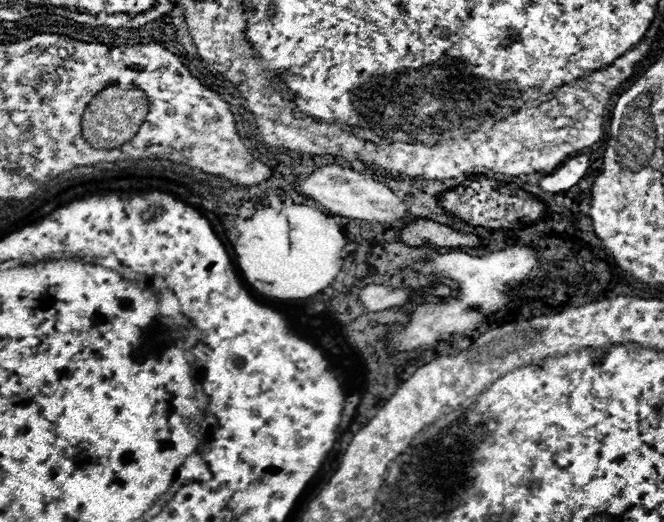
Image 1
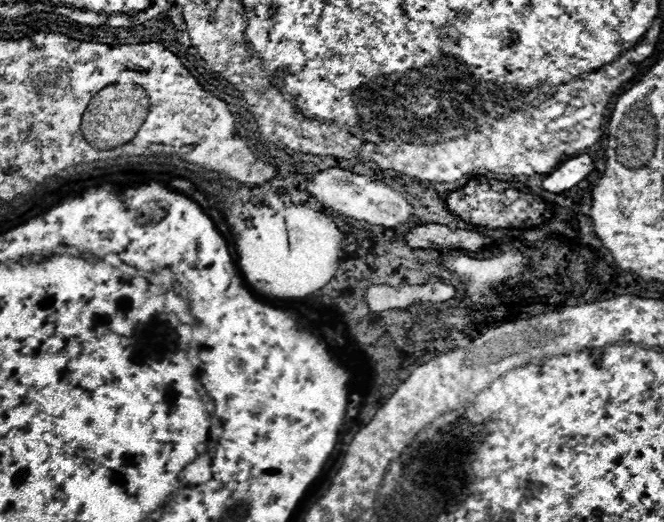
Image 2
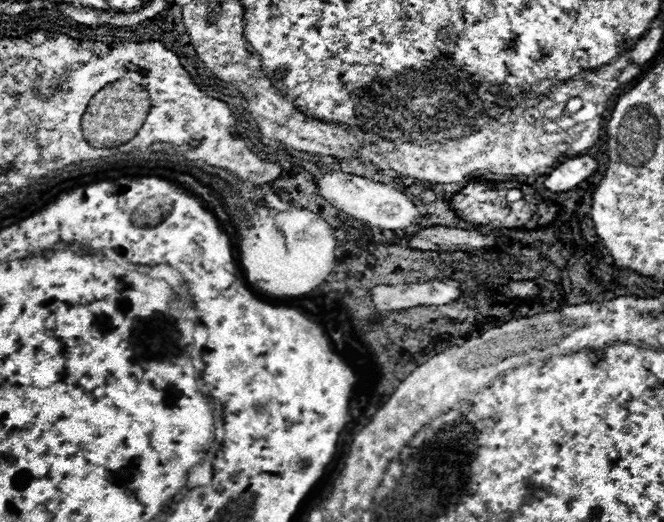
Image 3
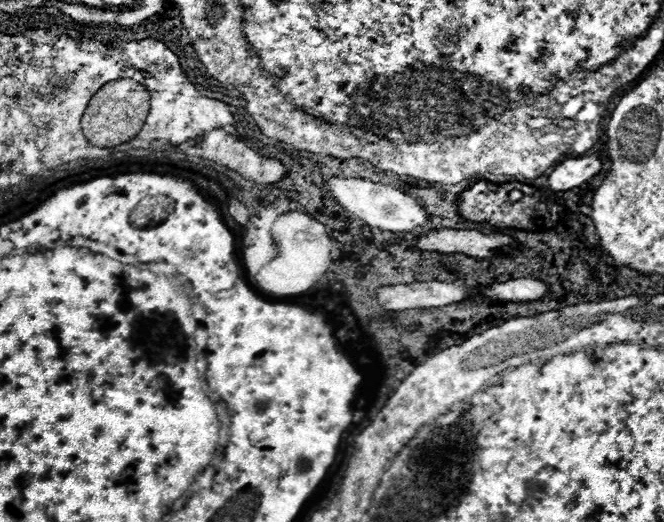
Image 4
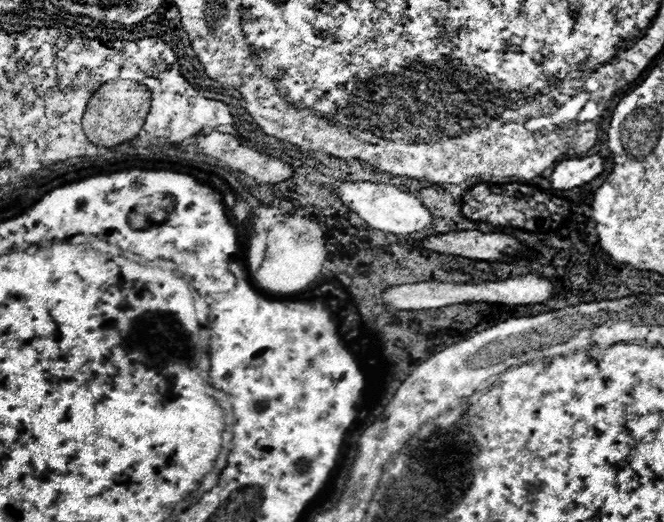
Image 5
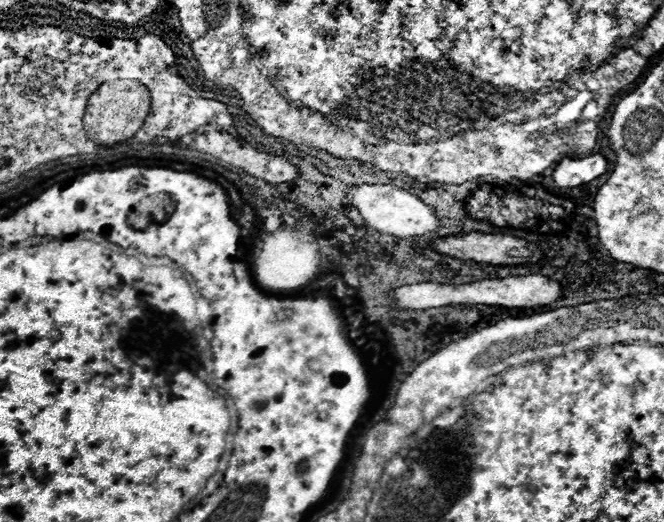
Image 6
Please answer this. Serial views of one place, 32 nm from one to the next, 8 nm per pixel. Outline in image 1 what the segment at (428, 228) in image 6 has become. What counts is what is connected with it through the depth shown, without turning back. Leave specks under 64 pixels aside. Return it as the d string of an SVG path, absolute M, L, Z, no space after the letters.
M338 164L320 166L308 176L300 176L294 184L294 190L300 196L312 198L316 204L326 208L332 214L352 218L352 220L368 220L368 222L400 222L406 218L408 206L402 198L398 198L386 184L380 184L372 180L370 176L364 176L360 172L354 172L350 168L342 168Z

